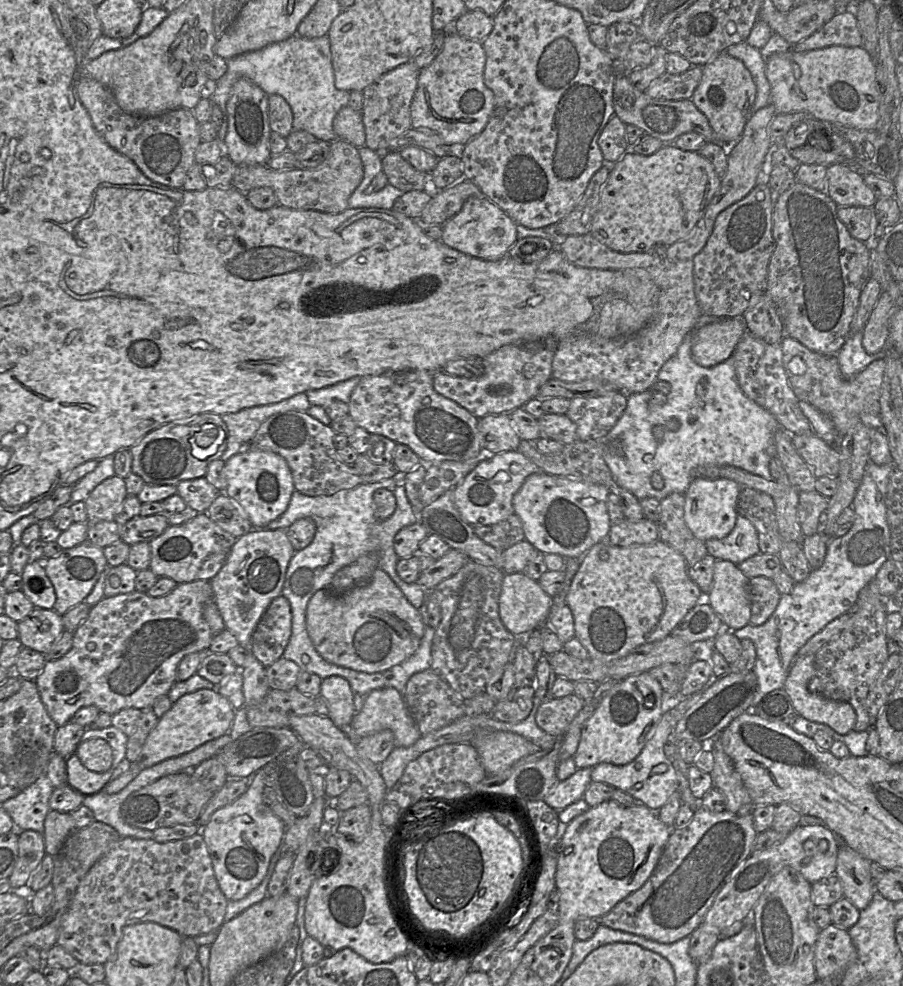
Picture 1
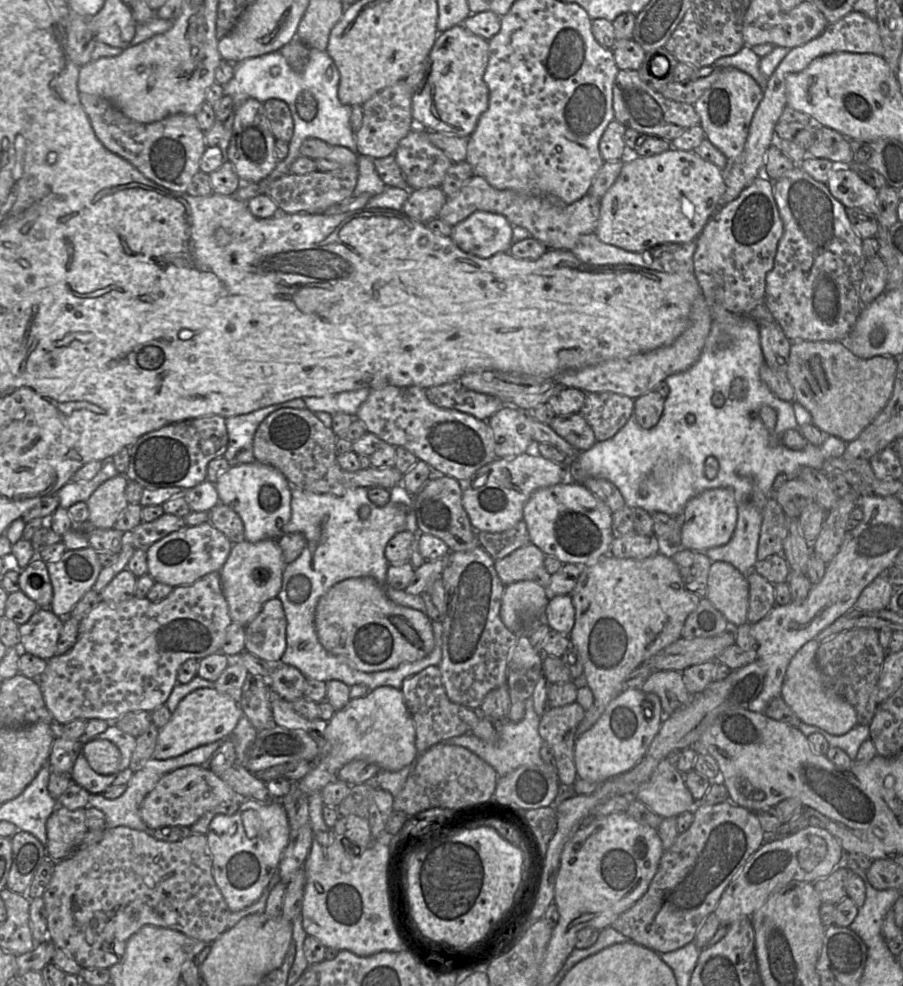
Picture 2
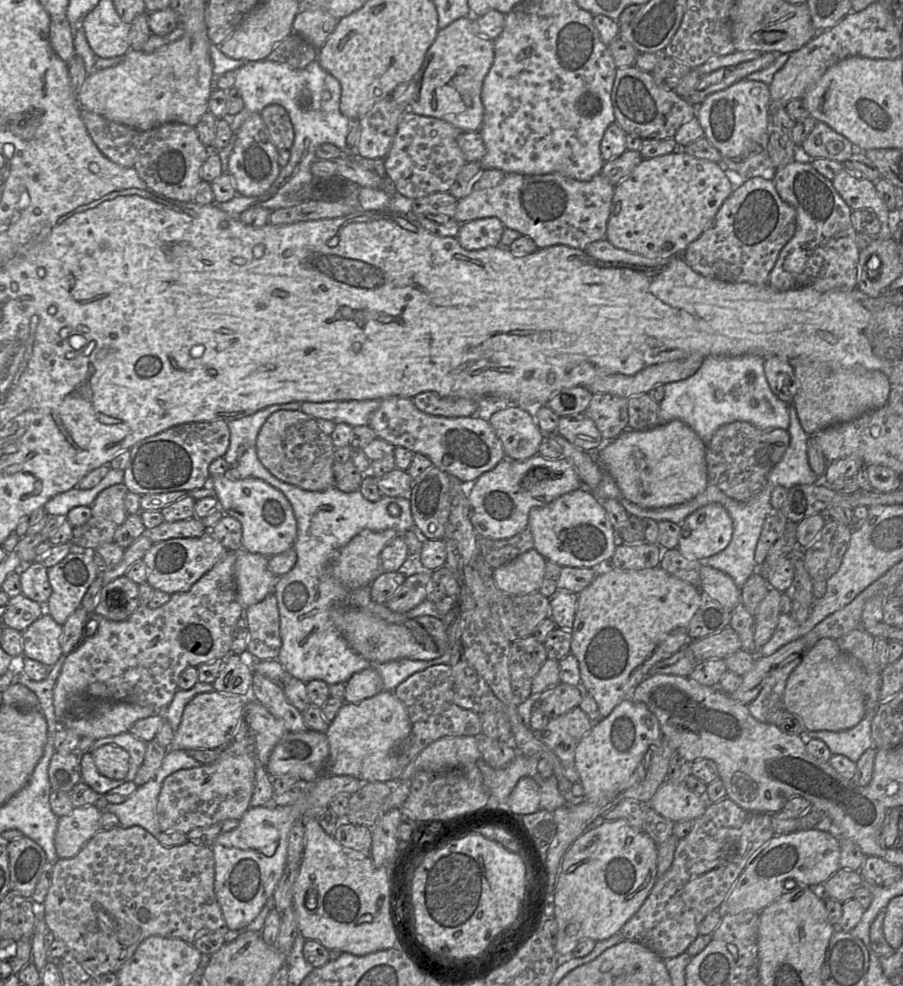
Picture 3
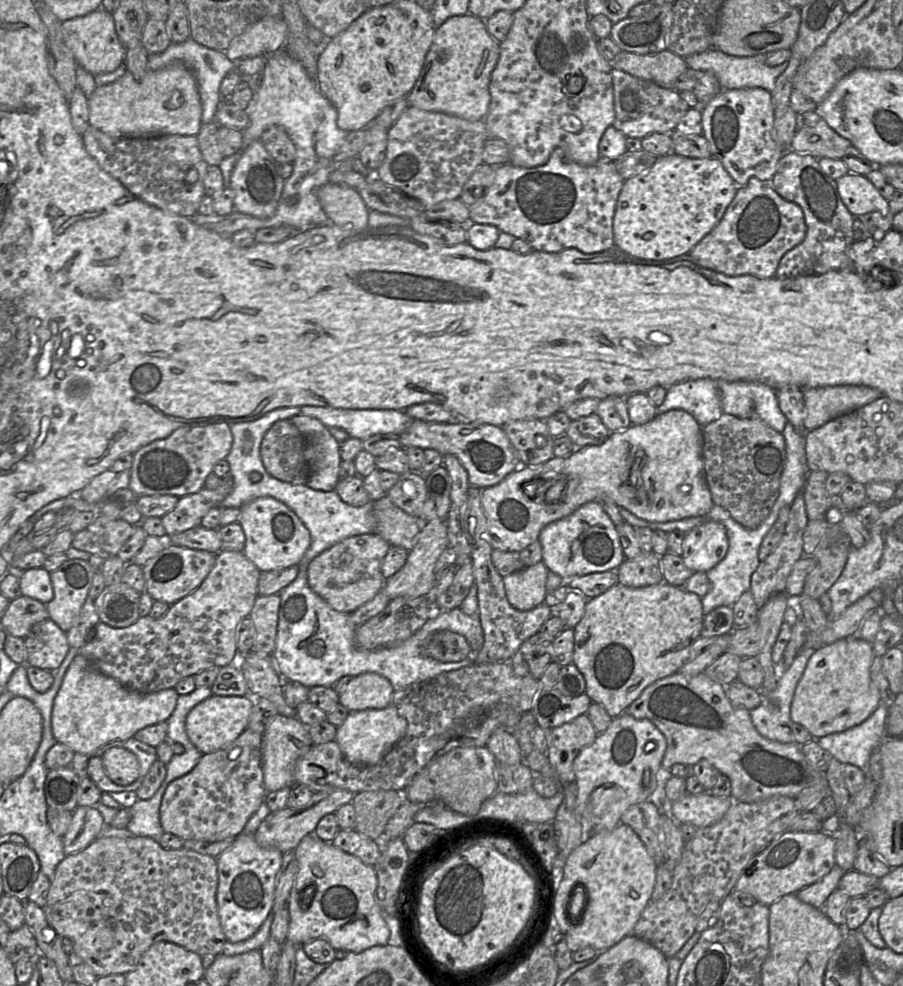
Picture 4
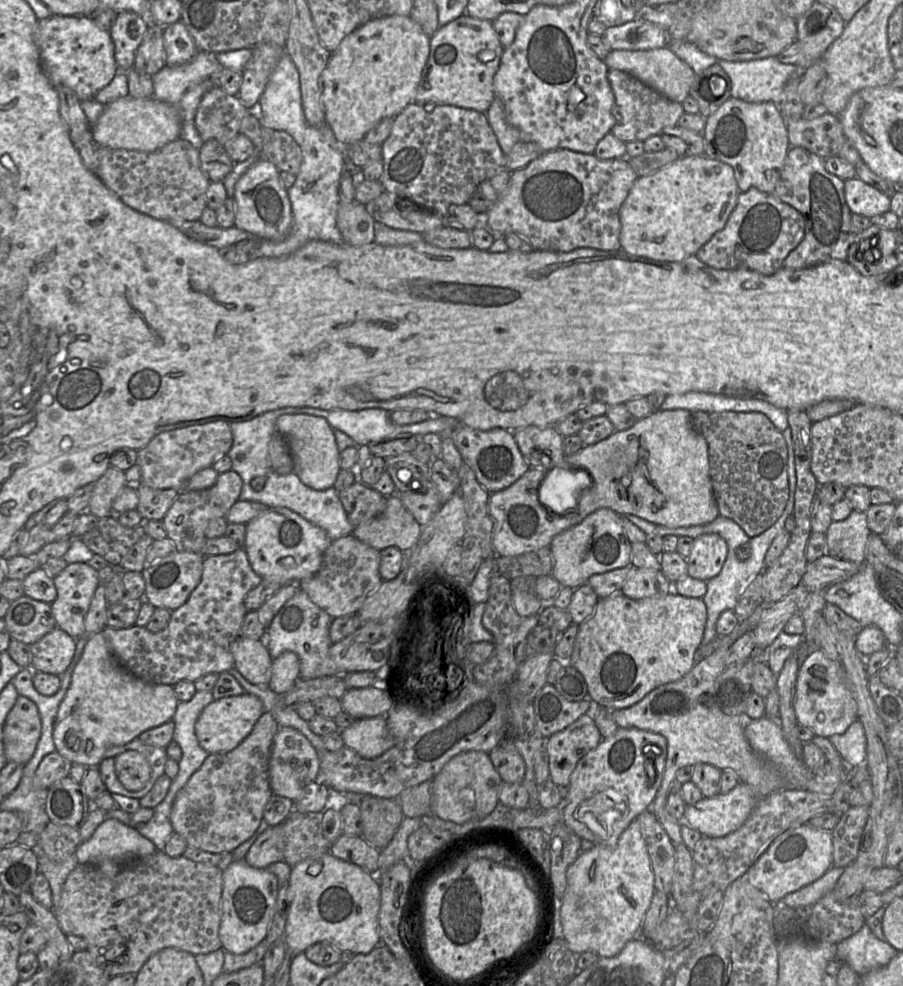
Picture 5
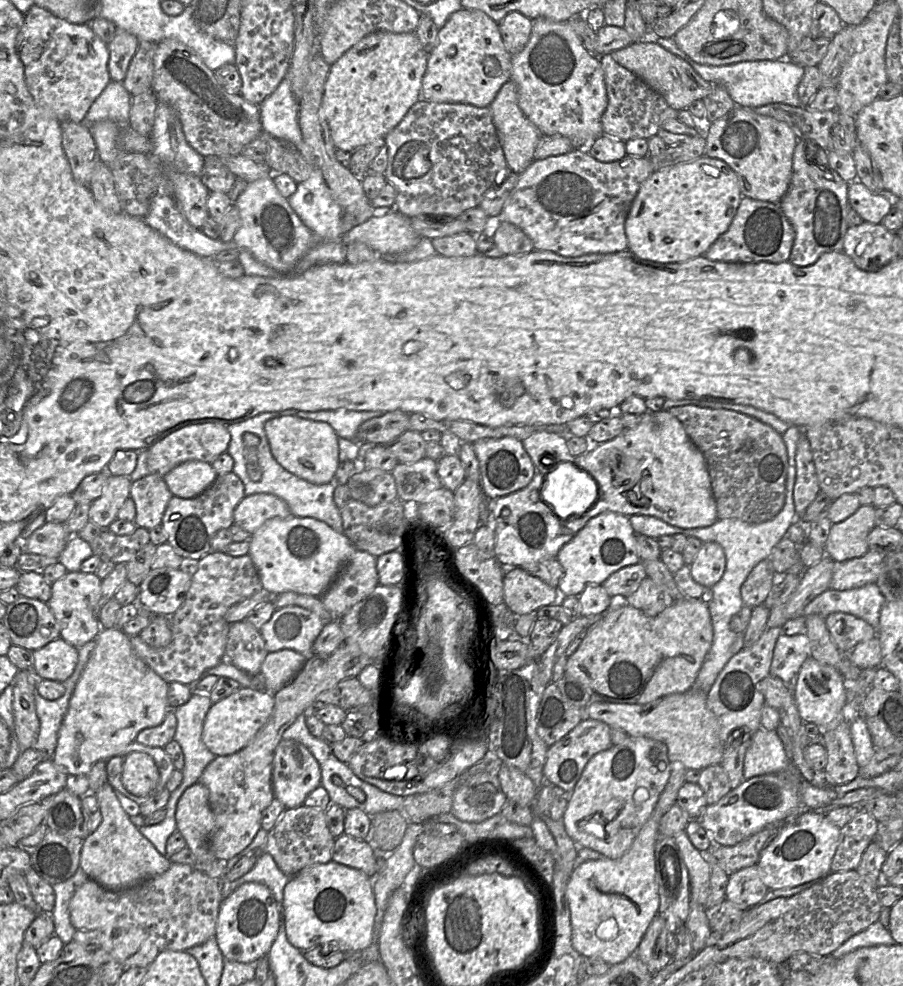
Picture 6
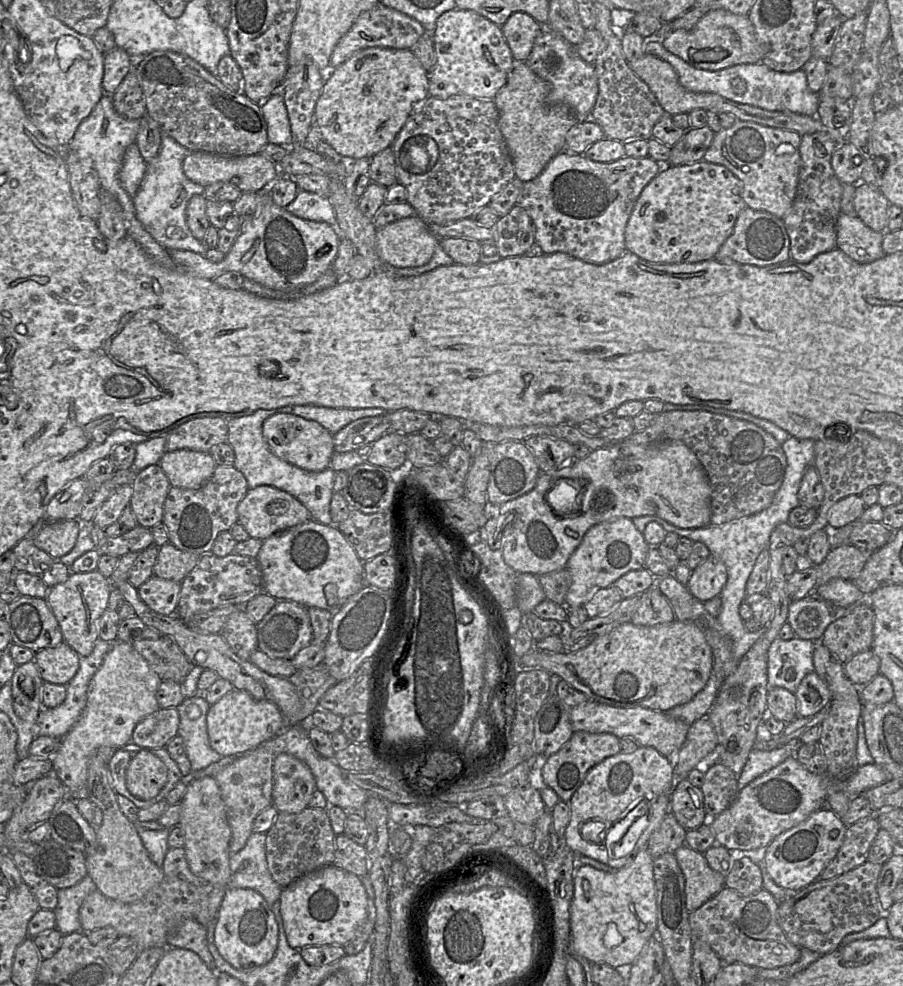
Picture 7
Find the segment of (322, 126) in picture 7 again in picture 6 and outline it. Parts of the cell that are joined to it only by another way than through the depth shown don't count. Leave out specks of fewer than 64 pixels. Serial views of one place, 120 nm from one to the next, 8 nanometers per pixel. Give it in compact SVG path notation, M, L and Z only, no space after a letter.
M375 32L362 38L331 65L325 82L322 108L335 148L352 153L378 138L385 138L419 101L428 58L429 53L423 49L414 32Z

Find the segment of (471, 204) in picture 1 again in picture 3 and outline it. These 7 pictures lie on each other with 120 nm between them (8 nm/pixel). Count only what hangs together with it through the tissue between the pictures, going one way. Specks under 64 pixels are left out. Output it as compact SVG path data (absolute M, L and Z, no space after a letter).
M495 217L475 219L461 223L457 239L467 250L498 246L505 226Z

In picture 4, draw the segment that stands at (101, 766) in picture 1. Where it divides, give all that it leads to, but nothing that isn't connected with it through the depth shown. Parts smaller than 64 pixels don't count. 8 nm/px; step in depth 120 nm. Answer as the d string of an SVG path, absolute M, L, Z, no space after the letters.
M113 747L105 751L101 758L106 775L115 784L127 786L139 777L140 764L132 751Z

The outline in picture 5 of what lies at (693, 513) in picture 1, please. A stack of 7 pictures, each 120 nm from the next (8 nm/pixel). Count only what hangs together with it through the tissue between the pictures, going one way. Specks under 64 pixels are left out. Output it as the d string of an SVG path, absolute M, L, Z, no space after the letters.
M702 534L694 539L686 558L687 574L708 581L721 571L728 553L726 541L718 534Z

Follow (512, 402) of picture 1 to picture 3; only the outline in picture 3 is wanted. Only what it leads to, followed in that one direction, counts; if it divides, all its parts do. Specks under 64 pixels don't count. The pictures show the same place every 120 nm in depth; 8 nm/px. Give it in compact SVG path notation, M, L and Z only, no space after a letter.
M432 391L422 392L411 399L419 410L434 416L469 417L479 410L477 399L445 397Z

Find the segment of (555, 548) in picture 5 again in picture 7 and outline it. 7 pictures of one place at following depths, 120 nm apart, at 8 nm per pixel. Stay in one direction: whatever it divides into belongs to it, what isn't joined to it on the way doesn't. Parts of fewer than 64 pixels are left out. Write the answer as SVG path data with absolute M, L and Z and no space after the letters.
M621 517L589 528L566 565L571 575L571 585L566 593L564 606L584 606L596 590L610 587L629 571L645 568L649 548L643 534L637 530L630 518Z

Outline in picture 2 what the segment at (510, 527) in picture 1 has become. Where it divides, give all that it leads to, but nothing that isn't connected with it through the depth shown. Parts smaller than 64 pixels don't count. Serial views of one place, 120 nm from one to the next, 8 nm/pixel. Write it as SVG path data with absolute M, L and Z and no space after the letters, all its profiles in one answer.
M524 520L519 521L506 531L499 533L476 531L476 536L480 545L494 561L500 560L518 548L530 543L530 537Z

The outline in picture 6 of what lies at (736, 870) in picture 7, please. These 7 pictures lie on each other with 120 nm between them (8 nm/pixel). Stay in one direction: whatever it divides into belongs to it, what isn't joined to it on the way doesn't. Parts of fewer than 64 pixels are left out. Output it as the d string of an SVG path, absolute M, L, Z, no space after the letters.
M755 865L741 869L729 876L726 900L746 911L759 905L769 893L770 890L760 879Z

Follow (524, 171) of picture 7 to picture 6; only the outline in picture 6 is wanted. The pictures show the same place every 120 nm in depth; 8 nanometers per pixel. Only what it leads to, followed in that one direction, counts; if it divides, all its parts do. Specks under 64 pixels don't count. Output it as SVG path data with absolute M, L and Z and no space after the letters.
M509 80L500 88L489 107L507 164L513 172L521 174L534 161L534 151L542 135L520 109L518 90L513 80Z

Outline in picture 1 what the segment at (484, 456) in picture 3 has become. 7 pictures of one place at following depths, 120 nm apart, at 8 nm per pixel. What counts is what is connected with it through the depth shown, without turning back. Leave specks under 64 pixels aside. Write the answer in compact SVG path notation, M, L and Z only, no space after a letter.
M407 370L362 377L350 395L348 414L369 434L382 435L408 446L423 464L479 457L482 447L478 418L453 400L438 394L433 388L433 374L425 370Z

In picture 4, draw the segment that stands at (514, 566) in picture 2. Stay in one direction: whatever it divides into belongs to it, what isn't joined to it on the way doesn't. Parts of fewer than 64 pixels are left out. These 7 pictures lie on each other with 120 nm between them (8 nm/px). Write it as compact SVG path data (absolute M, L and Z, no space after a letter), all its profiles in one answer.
M543 561L503 577L510 605L528 611L545 602L548 569Z

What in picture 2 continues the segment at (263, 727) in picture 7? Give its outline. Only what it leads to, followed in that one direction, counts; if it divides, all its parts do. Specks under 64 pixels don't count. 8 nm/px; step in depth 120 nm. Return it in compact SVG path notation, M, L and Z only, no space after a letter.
M199 688L186 695L172 712L168 723L159 728L153 759L166 760L180 756L199 746L231 737L243 711L230 696L215 688Z

